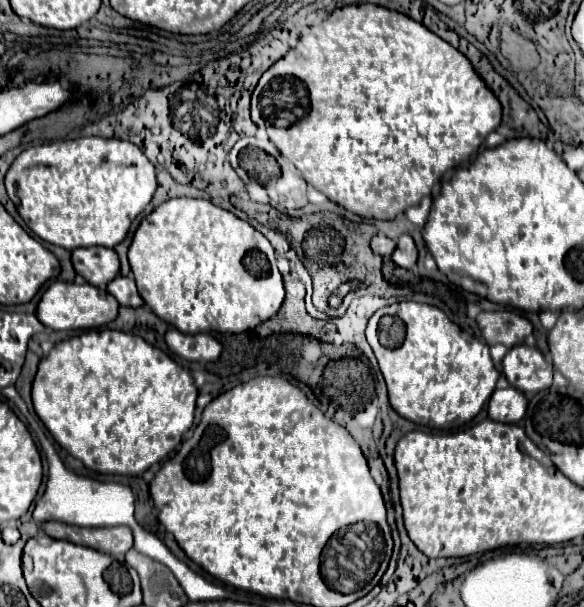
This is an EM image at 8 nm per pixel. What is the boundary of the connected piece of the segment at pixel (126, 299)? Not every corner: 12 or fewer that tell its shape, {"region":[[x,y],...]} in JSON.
{"region":[[118,276],[108,290],[122,306],[144,304],[132,278]]}

